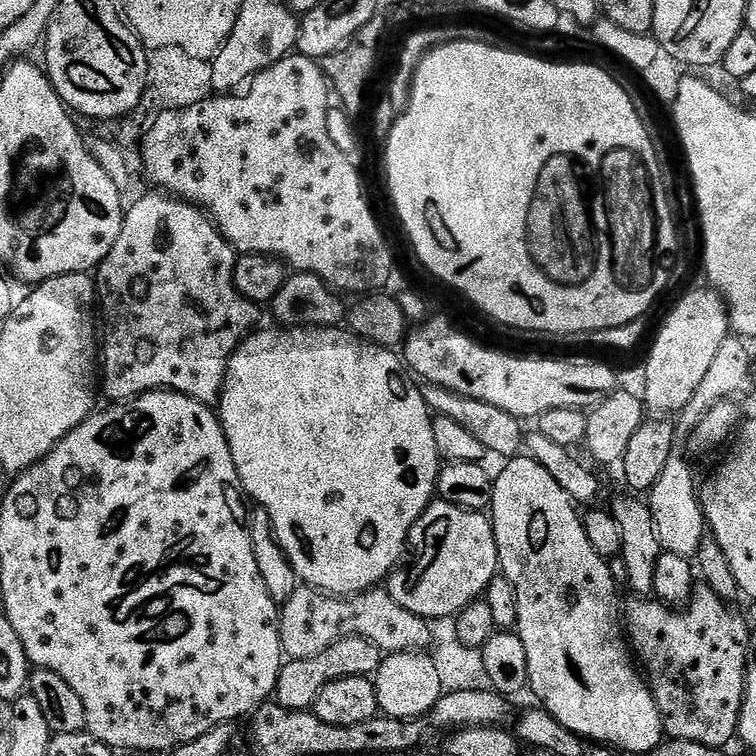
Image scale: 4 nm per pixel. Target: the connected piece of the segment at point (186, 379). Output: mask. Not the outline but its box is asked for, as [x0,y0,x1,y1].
[95,190,261,406]

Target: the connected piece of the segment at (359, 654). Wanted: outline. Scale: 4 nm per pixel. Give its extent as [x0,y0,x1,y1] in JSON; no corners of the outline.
[274,636,381,712]

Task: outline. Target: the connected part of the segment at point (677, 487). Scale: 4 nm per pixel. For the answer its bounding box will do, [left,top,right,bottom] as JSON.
[650,450,706,557]

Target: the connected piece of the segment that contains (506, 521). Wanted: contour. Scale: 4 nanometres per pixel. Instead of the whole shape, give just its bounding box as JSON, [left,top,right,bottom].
[490,454,666,754]

